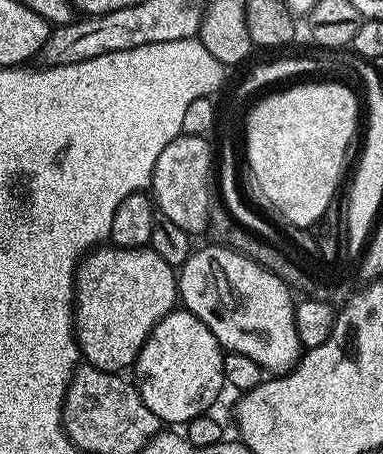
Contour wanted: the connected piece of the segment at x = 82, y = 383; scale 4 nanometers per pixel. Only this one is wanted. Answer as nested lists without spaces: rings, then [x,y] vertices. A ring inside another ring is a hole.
[[[80,365],[67,390],[63,402],[63,426],[69,437],[73,435],[149,435],[160,434],[159,418],[141,401],[134,382],[123,380],[122,374],[102,371],[90,365]]]

